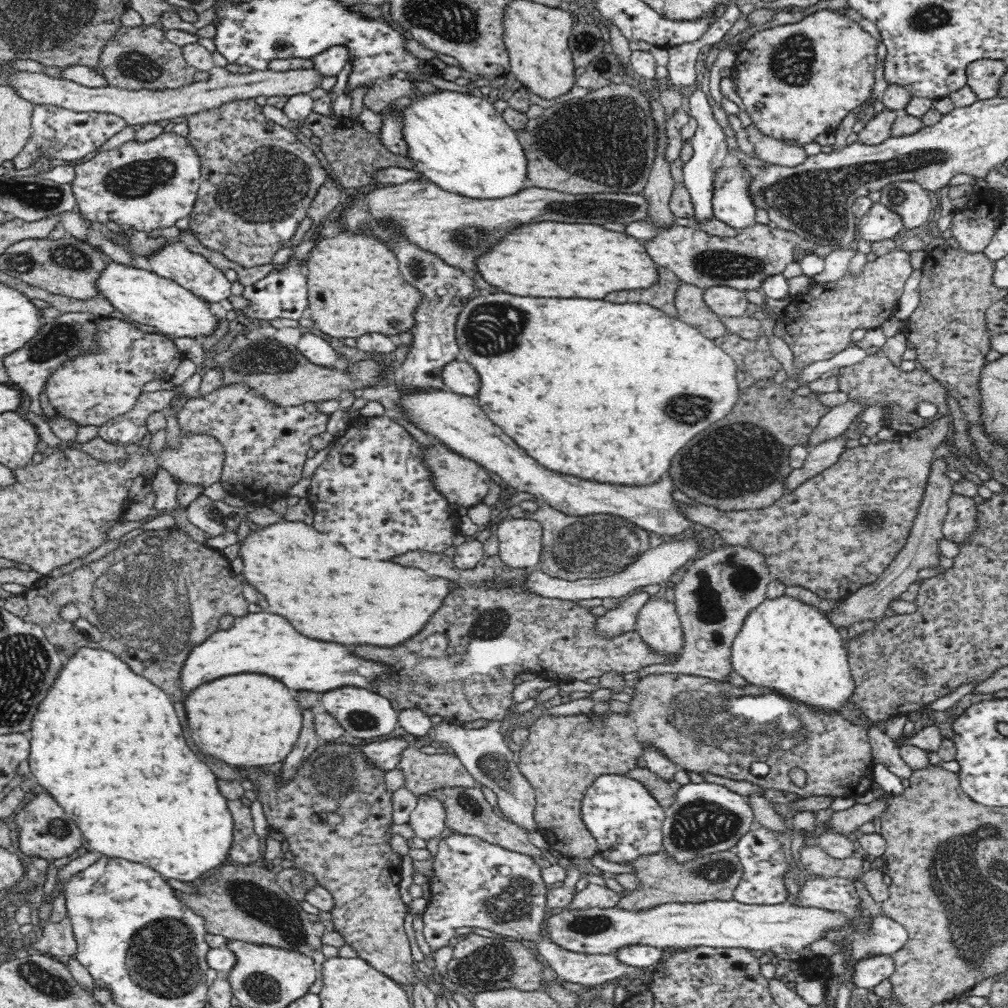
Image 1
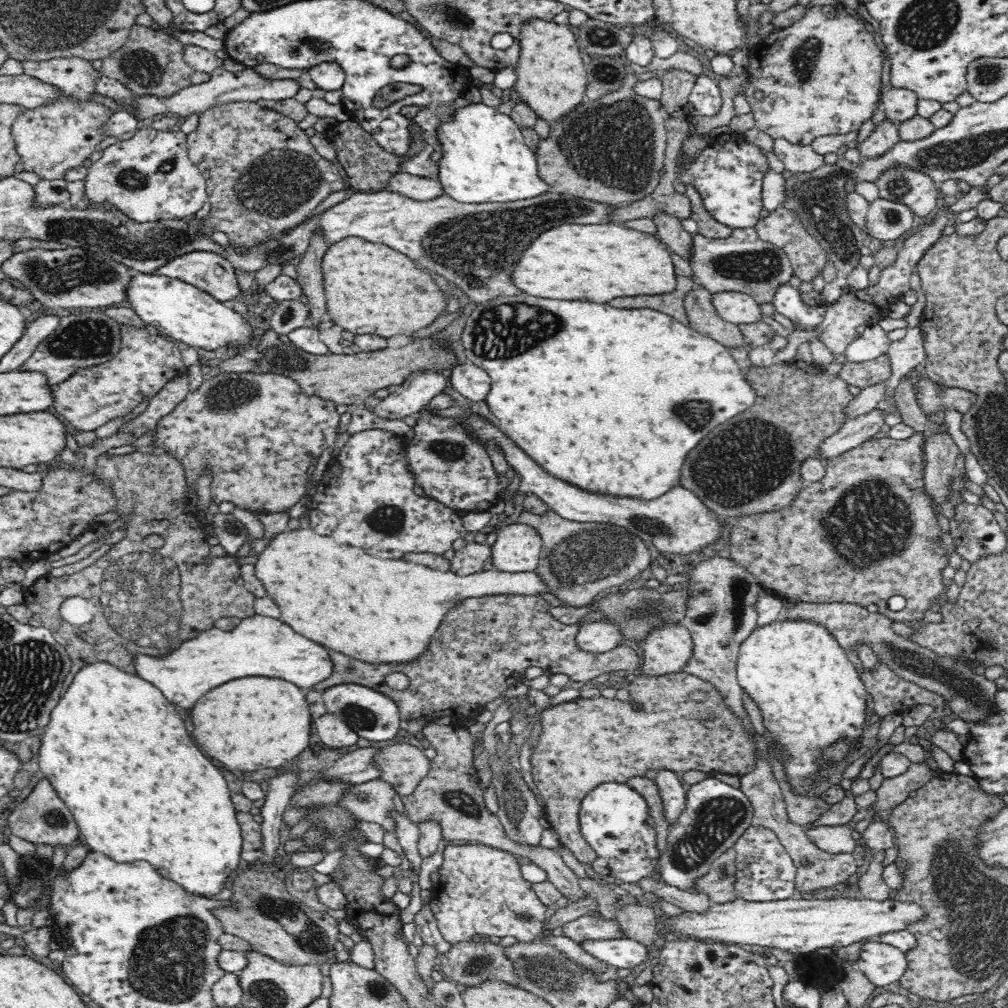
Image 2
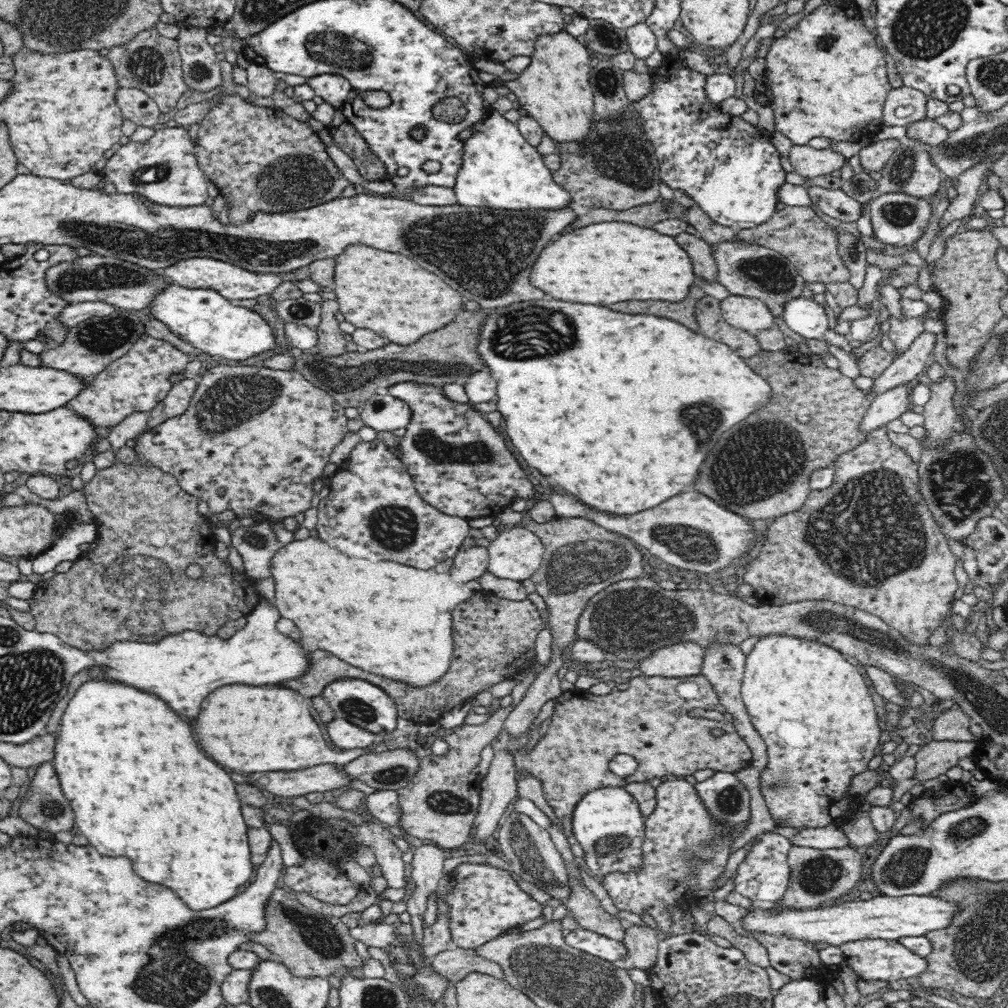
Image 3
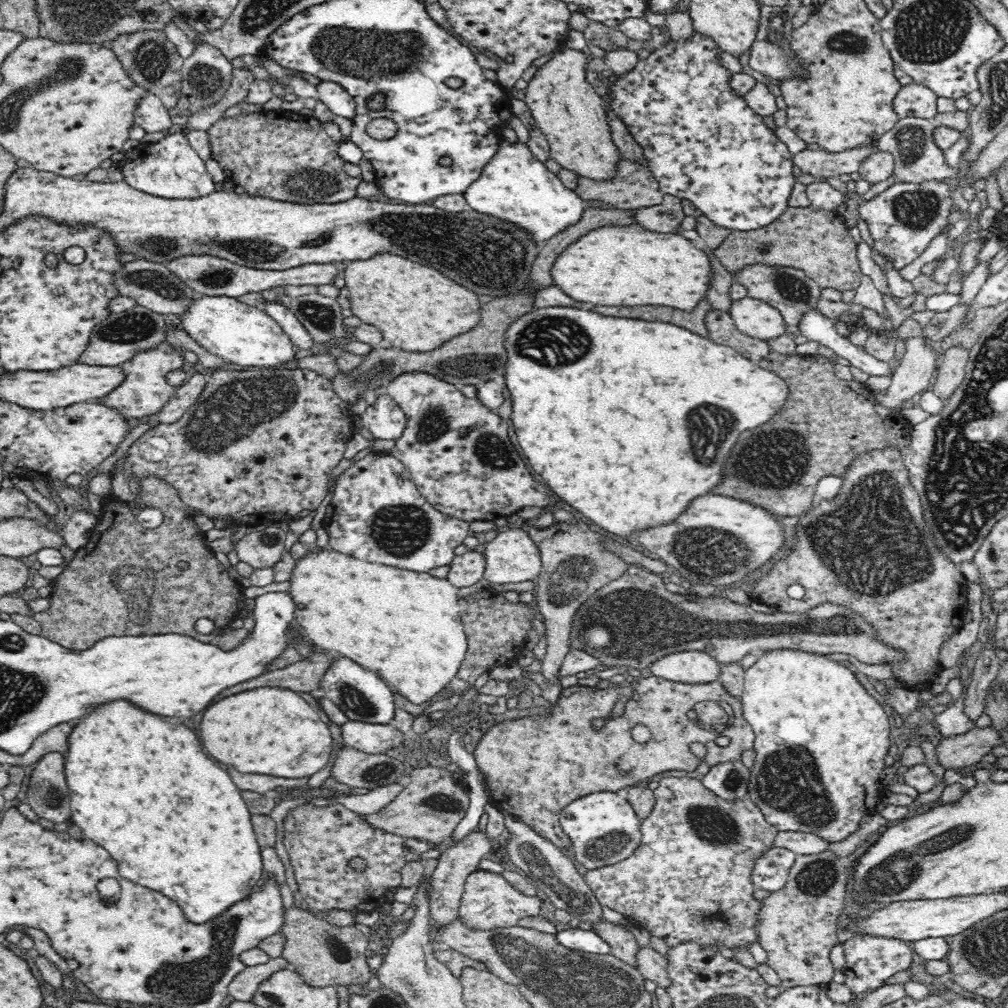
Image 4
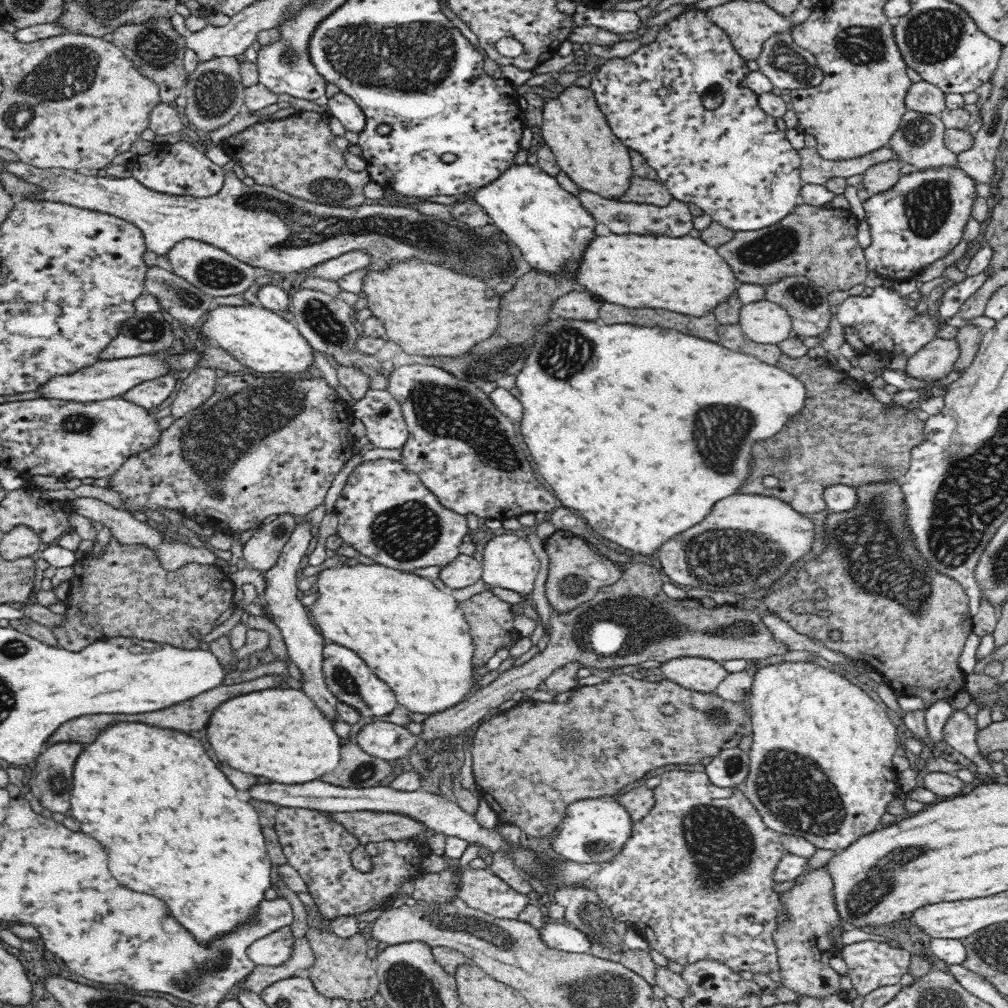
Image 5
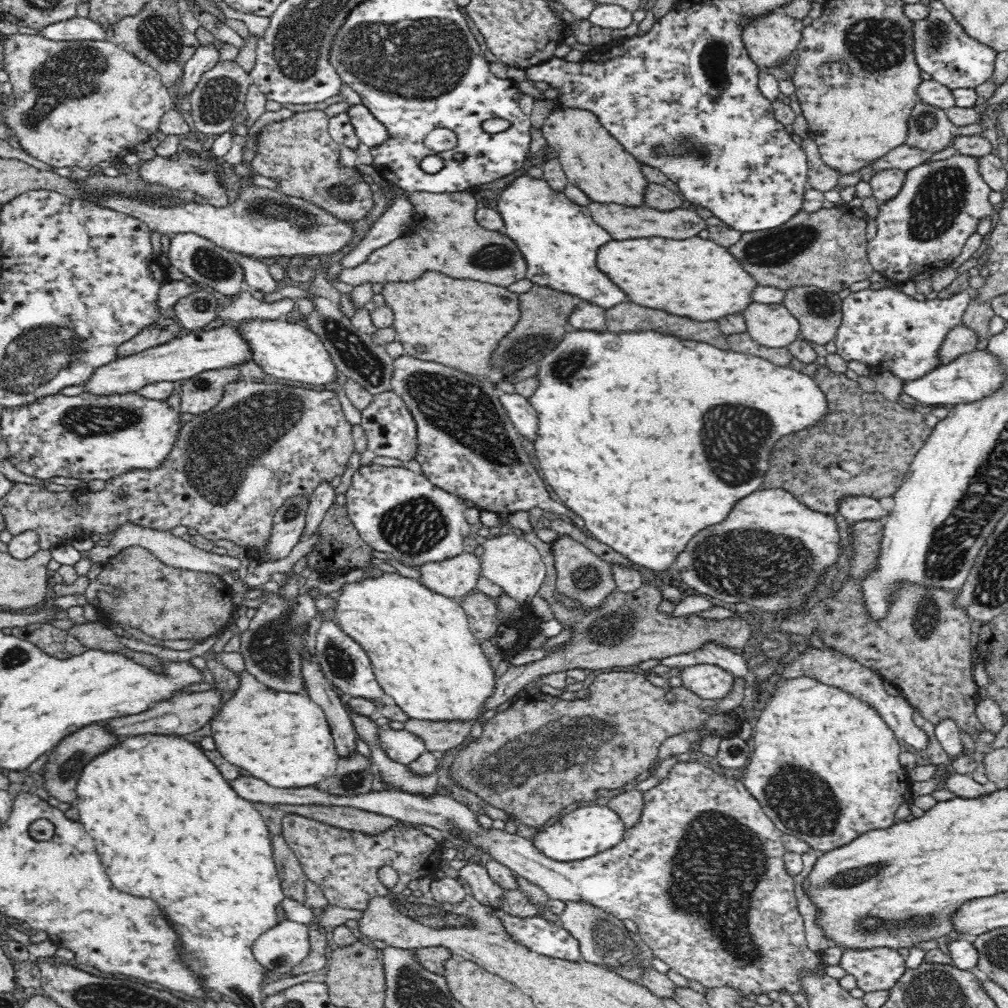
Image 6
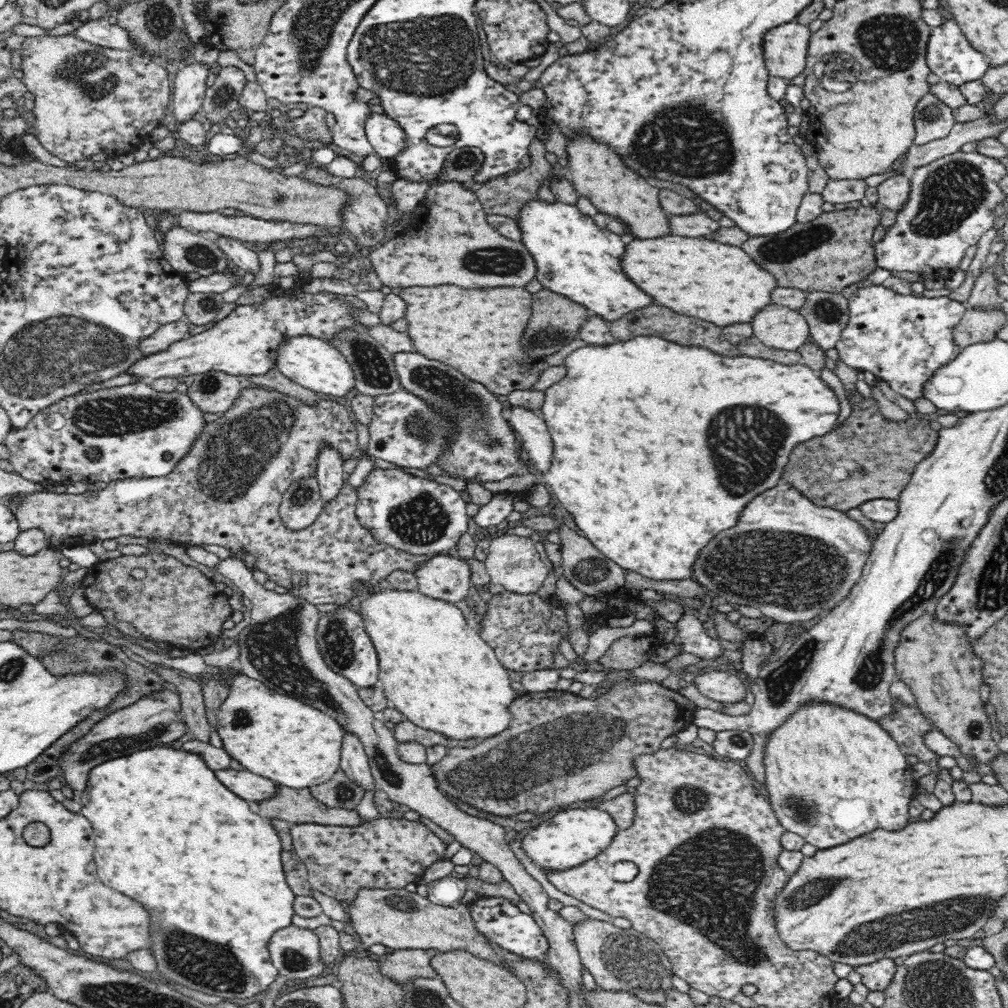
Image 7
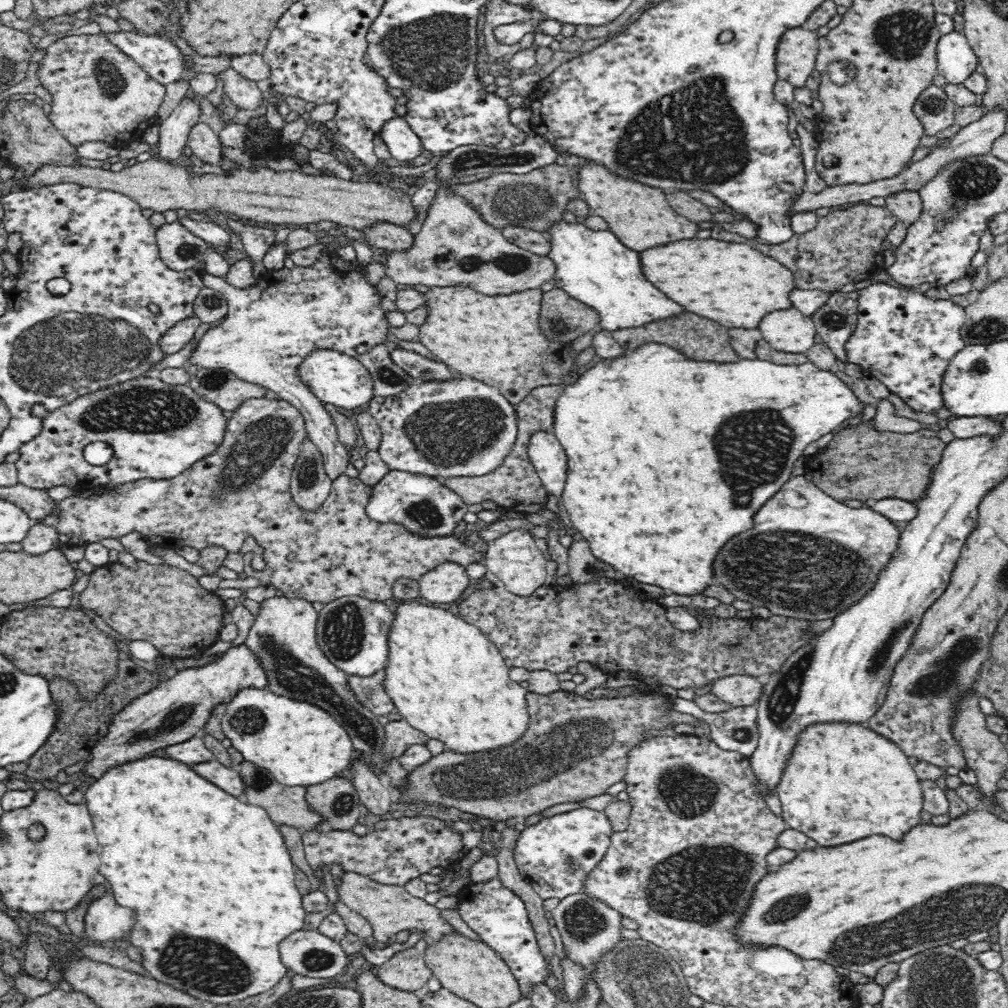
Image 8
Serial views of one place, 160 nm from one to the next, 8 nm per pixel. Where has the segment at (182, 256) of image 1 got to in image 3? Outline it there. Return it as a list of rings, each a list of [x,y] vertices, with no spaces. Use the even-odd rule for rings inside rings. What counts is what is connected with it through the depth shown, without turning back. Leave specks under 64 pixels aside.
[[[198,256],[186,260],[179,260],[172,266],[162,269],[162,273],[170,278],[171,282],[186,286],[188,288],[210,289],[220,293],[222,297],[230,300],[246,300],[246,298],[258,298],[262,294],[270,294],[274,292],[274,288],[282,282],[291,280],[306,280],[310,276],[308,267],[298,268],[295,271],[287,273],[253,273],[246,269],[234,266],[229,262],[208,258],[206,256]]]

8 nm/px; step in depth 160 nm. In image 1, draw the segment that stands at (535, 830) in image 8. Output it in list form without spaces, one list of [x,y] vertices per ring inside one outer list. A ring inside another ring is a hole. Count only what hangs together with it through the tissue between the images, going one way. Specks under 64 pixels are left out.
[[[601,774],[586,789],[581,804],[581,816],[585,826],[596,839],[597,850],[608,860],[627,862],[634,860],[638,854],[658,852],[663,850],[663,823],[665,807],[651,794],[642,782],[625,774]]]

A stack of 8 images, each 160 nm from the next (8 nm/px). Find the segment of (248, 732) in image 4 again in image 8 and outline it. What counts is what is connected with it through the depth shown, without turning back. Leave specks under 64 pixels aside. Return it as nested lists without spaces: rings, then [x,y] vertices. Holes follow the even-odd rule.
[[[267,689],[240,690],[227,702],[222,718],[221,729],[224,731],[224,738],[231,741],[231,746],[244,756],[244,760],[250,760],[274,774],[281,785],[307,787],[326,782],[350,764],[352,754],[356,751],[348,733],[338,722],[332,720],[332,716],[328,716],[328,712],[306,702],[294,702]]]

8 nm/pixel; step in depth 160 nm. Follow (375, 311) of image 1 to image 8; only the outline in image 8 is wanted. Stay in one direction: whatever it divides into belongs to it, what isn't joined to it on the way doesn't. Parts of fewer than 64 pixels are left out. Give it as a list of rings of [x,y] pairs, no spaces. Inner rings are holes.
[[[430,287],[428,291],[424,292],[424,304],[422,304],[422,306],[426,307],[426,318],[424,318],[424,322],[422,322],[418,328],[419,342],[436,357],[436,360],[447,364],[452,371],[483,382],[488,386],[496,387],[496,389],[500,391],[500,394],[504,396],[504,398],[507,398],[513,405],[518,404],[518,402],[528,396],[528,392],[530,392],[532,388],[538,388],[538,386],[544,385],[550,386],[550,384],[559,385],[560,378],[572,370],[572,362],[574,362],[575,358],[574,355],[570,355],[569,345],[550,342],[545,338],[544,333],[540,331],[538,320],[542,293],[541,289],[534,288],[512,294],[500,294],[489,297],[468,287]]]

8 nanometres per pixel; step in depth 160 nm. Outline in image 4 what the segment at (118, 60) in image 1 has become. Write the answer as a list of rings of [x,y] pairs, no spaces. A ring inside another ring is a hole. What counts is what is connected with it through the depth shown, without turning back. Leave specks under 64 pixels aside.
[[[141,30],[120,35],[112,41],[112,51],[120,59],[126,75],[148,93],[154,94],[166,109],[175,108],[181,92],[183,58],[162,30]]]

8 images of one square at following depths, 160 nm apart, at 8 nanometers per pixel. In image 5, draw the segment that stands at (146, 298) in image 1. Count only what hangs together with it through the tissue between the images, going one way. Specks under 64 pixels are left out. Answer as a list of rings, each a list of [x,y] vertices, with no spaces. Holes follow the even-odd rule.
[[[219,305],[208,310],[207,319],[200,327],[200,334],[218,343],[230,356],[245,368],[257,373],[304,375],[312,364],[312,347],[300,334],[295,323],[280,314],[256,305]]]

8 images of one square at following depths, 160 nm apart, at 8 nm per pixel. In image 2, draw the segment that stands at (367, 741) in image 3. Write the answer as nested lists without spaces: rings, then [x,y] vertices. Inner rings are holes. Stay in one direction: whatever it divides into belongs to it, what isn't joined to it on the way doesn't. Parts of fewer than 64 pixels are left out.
[[[328,712],[316,720],[316,732],[319,743],[326,747],[340,749],[358,742],[358,734],[350,730],[346,723]]]

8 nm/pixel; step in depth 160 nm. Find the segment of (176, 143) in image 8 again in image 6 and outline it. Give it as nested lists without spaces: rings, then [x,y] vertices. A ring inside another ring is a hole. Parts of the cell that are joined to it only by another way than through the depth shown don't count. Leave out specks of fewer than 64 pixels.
[[[218,40],[219,43],[200,44],[196,48],[196,52],[188,59],[184,66],[184,78],[179,82],[180,93],[188,93],[194,90],[199,79],[212,70],[220,61],[220,45],[224,42]]]

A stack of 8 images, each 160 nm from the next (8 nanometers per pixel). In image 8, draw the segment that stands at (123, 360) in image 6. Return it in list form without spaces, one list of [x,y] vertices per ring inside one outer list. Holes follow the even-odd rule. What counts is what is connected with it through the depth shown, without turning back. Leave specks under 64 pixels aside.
[[[328,251],[312,267],[303,268],[296,265],[284,266],[280,270],[271,269],[256,278],[255,285],[247,289],[238,289],[224,281],[218,273],[205,270],[202,274],[204,287],[212,288],[222,293],[227,300],[228,312],[224,321],[216,326],[210,327],[192,349],[187,360],[200,369],[226,369],[233,372],[236,377],[263,386],[270,395],[286,400],[293,404],[305,418],[307,438],[316,445],[320,451],[324,473],[330,481],[344,474],[348,466],[348,451],[345,444],[339,441],[336,425],[330,417],[330,413],[324,409],[321,400],[314,396],[304,385],[296,368],[304,356],[316,348],[328,348],[355,357],[369,348],[378,344],[386,343],[388,336],[388,322],[384,316],[384,310],[380,307],[382,296],[376,287],[371,286],[364,275],[360,273],[362,265],[355,262],[342,261],[336,252]]]

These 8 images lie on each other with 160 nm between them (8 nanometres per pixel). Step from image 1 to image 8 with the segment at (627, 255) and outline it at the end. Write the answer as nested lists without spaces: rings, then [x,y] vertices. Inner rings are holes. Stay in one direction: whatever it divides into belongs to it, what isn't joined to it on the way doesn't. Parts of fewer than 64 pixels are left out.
[[[692,238],[638,254],[644,276],[658,290],[688,312],[710,318],[727,329],[757,328],[766,314],[791,307],[788,294],[794,289],[794,281],[790,270],[748,244]]]

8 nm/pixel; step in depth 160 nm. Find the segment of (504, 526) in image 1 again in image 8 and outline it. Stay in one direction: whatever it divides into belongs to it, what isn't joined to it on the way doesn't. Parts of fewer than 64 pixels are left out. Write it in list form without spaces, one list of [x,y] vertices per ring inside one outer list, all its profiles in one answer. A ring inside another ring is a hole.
[[[524,529],[511,530],[497,539],[488,541],[488,550],[483,564],[488,571],[500,579],[499,585],[518,596],[528,596],[541,588],[546,578],[546,563],[549,558],[538,550],[537,543]]]

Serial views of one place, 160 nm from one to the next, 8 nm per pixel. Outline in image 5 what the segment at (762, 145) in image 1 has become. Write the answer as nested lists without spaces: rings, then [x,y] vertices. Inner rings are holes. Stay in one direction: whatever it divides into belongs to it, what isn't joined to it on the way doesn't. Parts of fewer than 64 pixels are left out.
[[[803,147],[799,150],[801,166],[800,178],[804,184],[824,185],[830,178],[841,176],[850,178],[856,174],[862,175],[864,170],[870,166],[884,162],[884,160],[895,160],[894,153],[888,147],[882,147],[864,156],[854,156],[848,160],[828,160],[819,155],[817,149]]]

